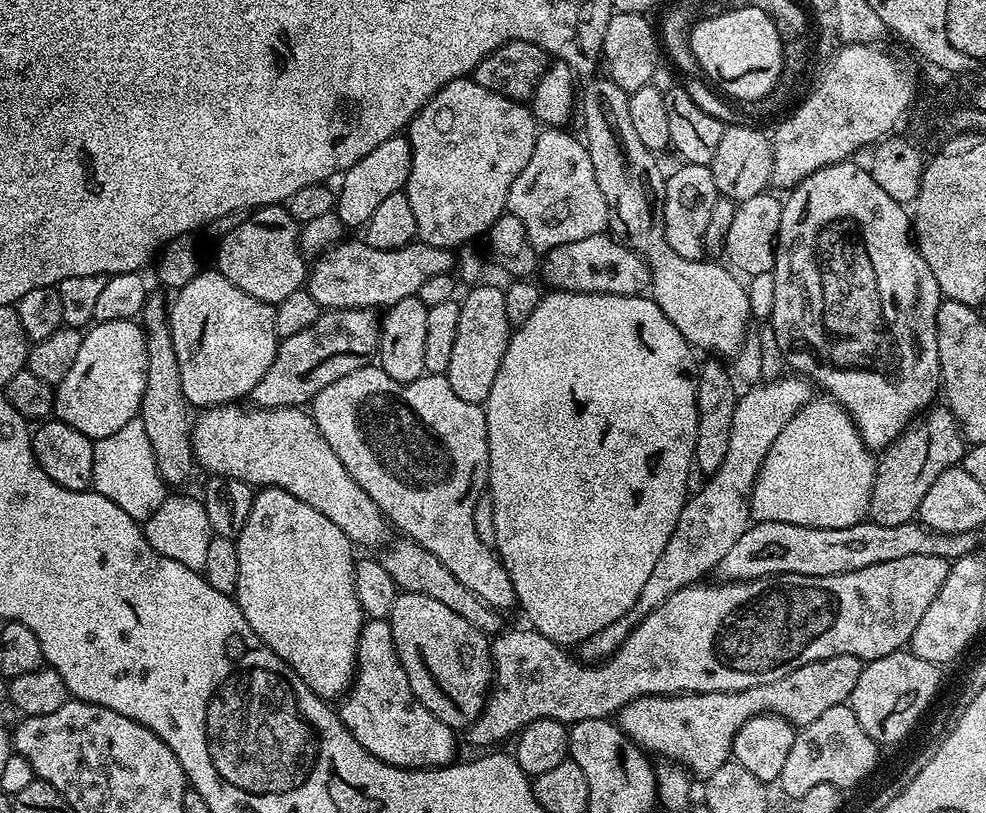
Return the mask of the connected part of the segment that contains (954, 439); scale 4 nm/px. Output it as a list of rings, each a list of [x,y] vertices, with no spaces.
[[[946,406],[936,407],[929,407],[917,416],[895,442],[879,453],[868,507],[868,516],[875,524],[902,526],[913,523],[917,519],[926,490],[934,486],[934,478],[963,461],[966,441],[960,435],[956,419]]]

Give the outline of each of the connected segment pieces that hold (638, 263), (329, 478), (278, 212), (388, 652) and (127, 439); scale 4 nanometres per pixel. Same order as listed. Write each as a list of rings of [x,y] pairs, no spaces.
[[[599,232],[590,238],[582,238],[578,242],[555,244],[542,256],[543,283],[563,292],[593,292],[594,294],[618,294],[619,296],[638,296],[649,291],[652,275],[648,273],[648,265],[634,249],[620,243],[615,236]]]
[[[236,402],[219,404],[217,408],[203,409],[195,417],[192,455],[199,467],[201,464],[212,476],[240,479],[260,488],[281,488],[286,494],[294,494],[294,498],[302,498],[306,506],[314,506],[314,510],[326,514],[353,545],[383,545],[389,539],[390,525],[382,510],[378,510],[374,498],[350,478],[346,466],[342,466],[338,454],[330,450],[330,442],[322,438],[318,426],[303,407],[252,406],[249,412],[240,407],[244,406]]]
[[[267,204],[264,208],[249,211],[246,222],[230,230],[230,234],[219,237],[215,271],[230,278],[238,290],[246,290],[250,298],[258,298],[273,306],[280,304],[282,298],[290,298],[290,294],[301,291],[306,284],[306,257],[300,250],[300,229],[301,225],[290,218],[288,211],[281,205]]]
[[[365,619],[364,629],[358,638],[352,686],[339,701],[338,711],[346,730],[350,730],[350,734],[362,742],[364,750],[372,755],[373,760],[386,762],[389,768],[442,768],[455,761],[452,759],[456,756],[457,733],[446,722],[430,714],[430,710],[418,702],[414,690],[410,690],[410,678],[406,678],[406,670],[402,670],[387,620]]]
[[[138,418],[126,422],[126,426],[114,430],[114,434],[106,434],[106,438],[95,441],[92,488],[110,498],[114,506],[126,510],[126,514],[137,522],[148,520],[150,514],[162,506],[166,485],[158,474],[158,462],[154,458],[154,449],[150,447],[146,426]]]

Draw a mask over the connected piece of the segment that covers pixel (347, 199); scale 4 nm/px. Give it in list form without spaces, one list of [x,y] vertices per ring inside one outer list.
[[[407,135],[391,136],[382,142],[382,146],[374,146],[366,158],[358,158],[354,166],[350,166],[339,177],[340,188],[336,192],[335,213],[344,224],[345,229],[363,229],[368,223],[370,214],[374,214],[376,207],[390,198],[390,194],[401,191],[407,185],[410,166],[412,165],[412,151]]]

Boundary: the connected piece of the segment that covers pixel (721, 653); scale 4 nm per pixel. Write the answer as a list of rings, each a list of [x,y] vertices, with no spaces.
[[[910,554],[906,558],[894,558],[894,562],[878,562],[878,566],[866,566],[866,570],[854,570],[846,574],[830,574],[829,576],[786,574],[785,576],[763,576],[757,580],[720,582],[716,583],[717,585],[708,584],[709,582],[697,582],[670,594],[670,598],[666,598],[666,602],[662,602],[662,606],[650,610],[650,614],[646,614],[646,618],[642,618],[638,622],[638,626],[634,626],[634,630],[626,638],[626,642],[622,642],[622,646],[618,646],[618,650],[611,658],[603,662],[593,663],[591,666],[581,662],[573,653],[572,657],[568,653],[571,651],[567,647],[556,644],[531,626],[516,628],[513,632],[501,631],[490,644],[494,679],[488,695],[488,703],[484,705],[484,713],[466,730],[466,736],[468,736],[470,743],[487,749],[489,746],[499,745],[496,743],[506,739],[507,736],[509,738],[515,737],[520,729],[535,720],[550,718],[562,722],[565,726],[571,726],[583,720],[603,720],[619,713],[621,708],[634,702],[637,696],[680,696],[683,692],[741,692],[754,686],[778,682],[778,678],[786,678],[786,674],[790,674],[810,662],[834,658],[838,654],[850,654],[865,662],[886,658],[886,654],[901,651],[911,641],[922,614],[926,614],[930,602],[934,602],[934,594],[938,594],[942,582],[946,582],[948,565],[949,561],[937,556]]]

